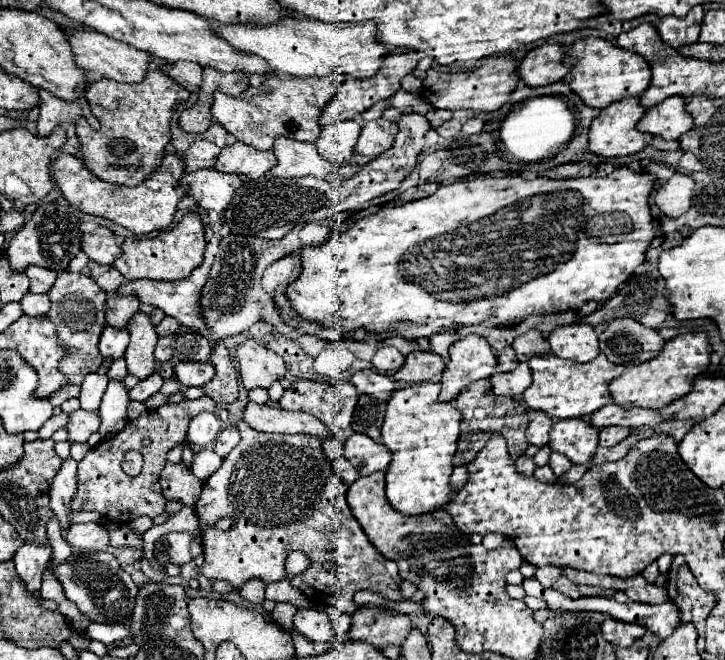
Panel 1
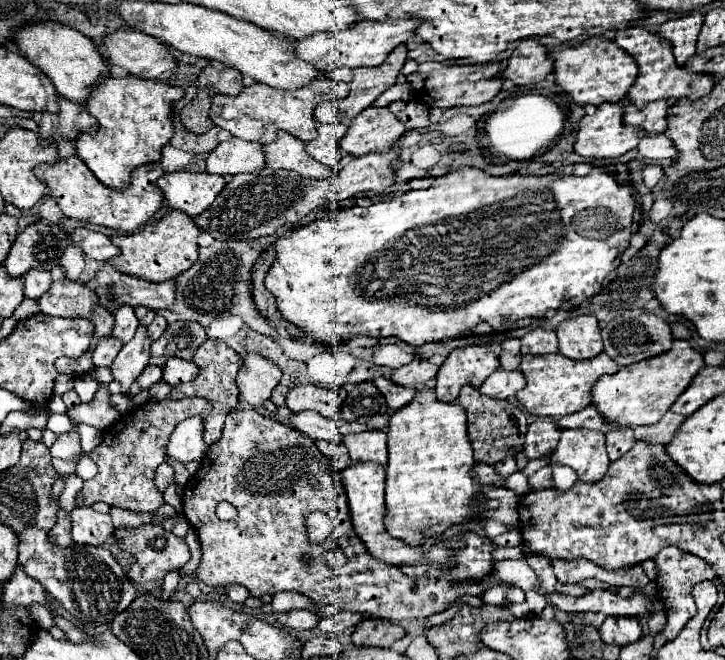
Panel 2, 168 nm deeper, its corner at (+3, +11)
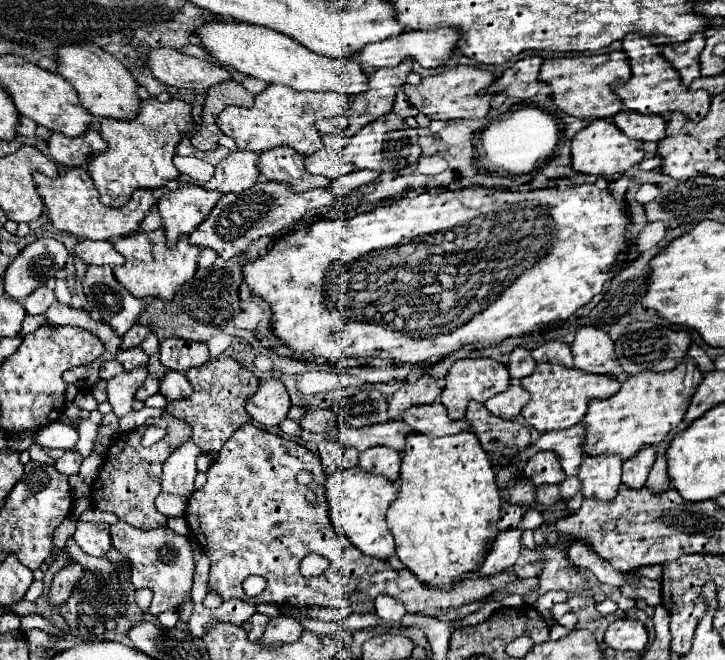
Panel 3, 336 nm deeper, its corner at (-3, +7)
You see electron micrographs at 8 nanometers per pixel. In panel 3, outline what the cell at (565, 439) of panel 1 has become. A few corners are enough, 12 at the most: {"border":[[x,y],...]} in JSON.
{"border":[[582,456],[584,498],[612,500],[620,486],[620,456]]}

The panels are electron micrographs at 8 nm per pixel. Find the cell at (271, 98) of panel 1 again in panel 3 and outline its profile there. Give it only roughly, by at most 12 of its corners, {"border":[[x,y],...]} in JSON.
{"border":[[268,86],[252,108],[228,106],[216,124],[240,150],[322,148],[314,120],[350,100]]}

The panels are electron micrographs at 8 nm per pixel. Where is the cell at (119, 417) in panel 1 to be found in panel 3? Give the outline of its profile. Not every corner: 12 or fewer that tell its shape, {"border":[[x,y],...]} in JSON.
{"border":[[52,422],[38,432],[42,448],[74,448],[78,430]]}

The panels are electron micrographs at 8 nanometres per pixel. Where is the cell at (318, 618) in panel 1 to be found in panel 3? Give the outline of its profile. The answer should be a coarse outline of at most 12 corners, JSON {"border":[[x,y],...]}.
{"border":[[276,616],[260,638],[264,644],[296,642],[298,618]]}

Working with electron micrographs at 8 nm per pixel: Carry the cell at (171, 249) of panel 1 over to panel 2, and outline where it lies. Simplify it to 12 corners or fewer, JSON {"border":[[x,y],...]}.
{"border":[[184,212],[112,236],[112,266],[148,282],[198,260],[200,230]]}

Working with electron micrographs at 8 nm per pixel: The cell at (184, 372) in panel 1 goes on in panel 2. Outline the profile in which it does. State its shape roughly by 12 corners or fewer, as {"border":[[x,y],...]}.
{"border":[[168,358],[162,380],[180,386],[198,376],[192,362]]}

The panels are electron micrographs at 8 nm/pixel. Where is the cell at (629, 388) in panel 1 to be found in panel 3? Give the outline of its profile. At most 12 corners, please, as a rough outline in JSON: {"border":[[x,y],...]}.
{"border":[[692,356],[588,404],[584,452],[626,460],[680,426]]}

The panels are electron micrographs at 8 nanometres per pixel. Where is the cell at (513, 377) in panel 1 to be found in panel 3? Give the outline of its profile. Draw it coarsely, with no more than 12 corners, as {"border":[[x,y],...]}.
{"border":[[520,384],[492,396],[486,408],[500,418],[514,418],[530,400]]}

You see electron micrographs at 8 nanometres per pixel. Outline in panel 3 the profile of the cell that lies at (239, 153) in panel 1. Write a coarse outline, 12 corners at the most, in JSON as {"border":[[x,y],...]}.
{"border":[[258,152],[228,154],[208,190],[244,192],[258,182]]}

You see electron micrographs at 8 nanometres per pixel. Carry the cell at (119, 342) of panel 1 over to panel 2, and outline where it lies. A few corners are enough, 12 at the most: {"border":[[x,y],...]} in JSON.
{"border":[[114,336],[92,352],[96,366],[110,366],[122,348]]}

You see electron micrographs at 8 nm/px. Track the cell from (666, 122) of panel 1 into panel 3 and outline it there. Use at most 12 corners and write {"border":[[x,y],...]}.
{"border":[[620,110],[612,122],[634,140],[662,140],[666,120]]}

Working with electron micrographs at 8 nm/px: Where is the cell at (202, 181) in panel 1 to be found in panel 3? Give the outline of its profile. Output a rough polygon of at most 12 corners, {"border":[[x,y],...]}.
{"border":[[182,182],[158,200],[168,244],[194,232],[222,194]]}

